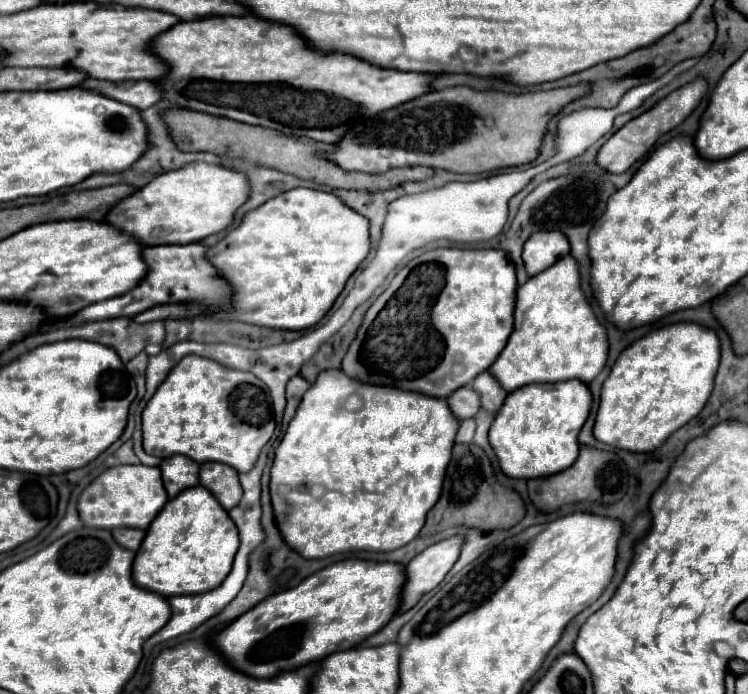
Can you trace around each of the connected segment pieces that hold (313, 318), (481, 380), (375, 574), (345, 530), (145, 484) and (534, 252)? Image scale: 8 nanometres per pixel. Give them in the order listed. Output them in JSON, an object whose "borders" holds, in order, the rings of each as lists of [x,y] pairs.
{"borders":[[[[293,188],[247,212],[233,232],[207,250],[205,258],[233,290],[225,310],[209,312],[209,308],[199,302],[177,302],[153,306],[133,320],[137,324],[147,324],[155,320],[209,316],[261,328],[307,330],[329,312],[367,252],[369,222],[361,214],[343,206],[333,194]]],[[[489,370],[481,372],[469,386],[481,394],[481,406],[489,412],[497,412],[507,396],[503,386],[493,378],[493,374]]],[[[359,558],[339,560],[307,576],[295,588],[267,596],[233,620],[213,642],[237,670],[255,678],[275,676],[277,670],[293,670],[323,660],[335,650],[355,648],[379,632],[397,616],[405,582],[407,574],[403,564],[367,562]]],[[[331,368],[331,370],[319,372],[315,384],[311,384],[311,388],[303,394],[297,414],[289,422],[287,434],[283,436],[279,448],[275,450],[275,460],[273,460],[273,468],[271,468],[271,502],[273,502],[273,510],[275,510],[277,528],[281,530],[285,542],[295,552],[299,552],[303,558],[325,558],[331,554],[351,552],[351,550],[387,552],[387,550],[405,546],[419,534],[419,530],[425,524],[427,512],[439,500],[457,430],[459,430],[459,422],[455,420],[455,414],[451,414],[451,408],[447,406],[447,400],[443,400],[443,398],[431,398],[421,392],[399,390],[393,386],[375,386],[371,382],[359,382],[355,378],[349,378],[341,368]]],[[[135,464],[135,466],[113,466],[97,476],[79,496],[79,516],[87,528],[141,528],[147,530],[153,518],[167,504],[167,494],[161,482],[161,470]]],[[[539,230],[531,234],[523,250],[523,260],[529,276],[555,264],[569,250],[571,250],[571,244],[561,230]]]]}

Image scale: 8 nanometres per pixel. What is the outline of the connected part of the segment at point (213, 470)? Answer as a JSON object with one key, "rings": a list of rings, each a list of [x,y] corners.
{"rings":[[[205,462],[201,464],[199,472],[201,486],[205,486],[225,510],[231,510],[239,504],[239,498],[243,496],[237,470],[233,470],[227,464],[221,462]]]}

